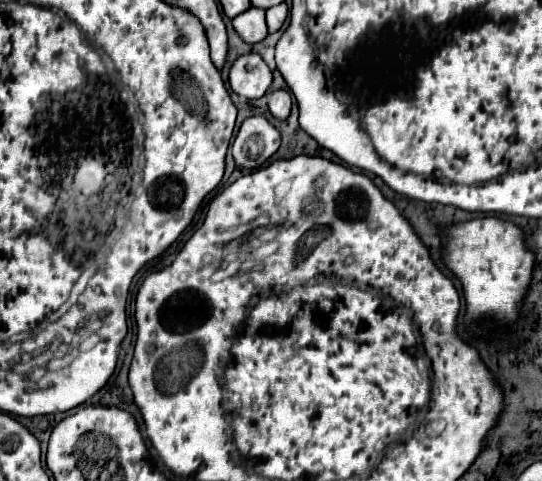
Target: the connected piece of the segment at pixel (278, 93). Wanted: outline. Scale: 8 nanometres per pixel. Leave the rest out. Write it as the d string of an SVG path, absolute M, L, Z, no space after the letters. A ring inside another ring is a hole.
M274 90L268 98L268 108L274 118L286 120L290 116L290 108L292 108L292 94L288 90Z

